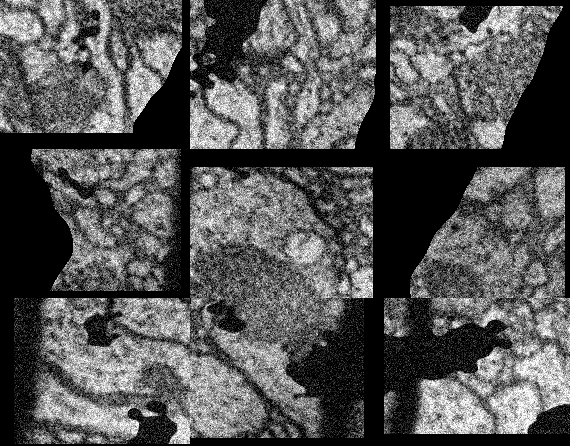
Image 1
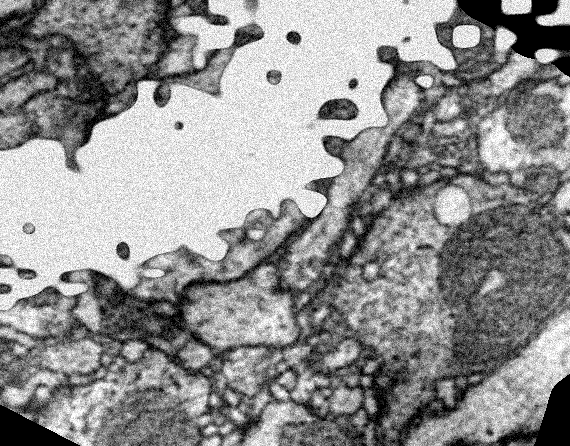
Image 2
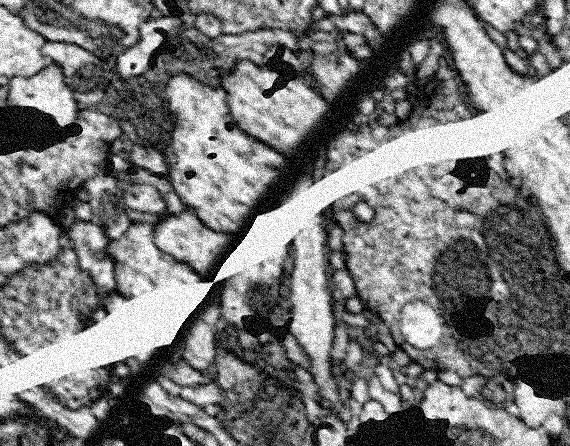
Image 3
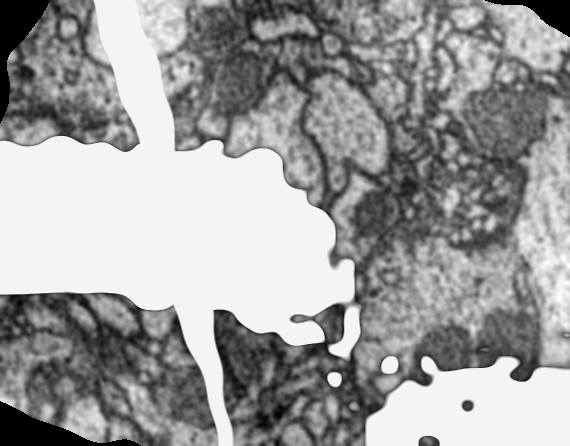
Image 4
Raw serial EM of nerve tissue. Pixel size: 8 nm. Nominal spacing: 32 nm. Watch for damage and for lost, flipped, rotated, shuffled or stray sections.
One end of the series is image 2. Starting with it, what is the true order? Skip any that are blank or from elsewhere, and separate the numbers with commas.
2, 3, 1, 4

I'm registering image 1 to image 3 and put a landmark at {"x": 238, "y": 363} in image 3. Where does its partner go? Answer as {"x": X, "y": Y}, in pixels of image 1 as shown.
{"x": 23, "y": 63}

